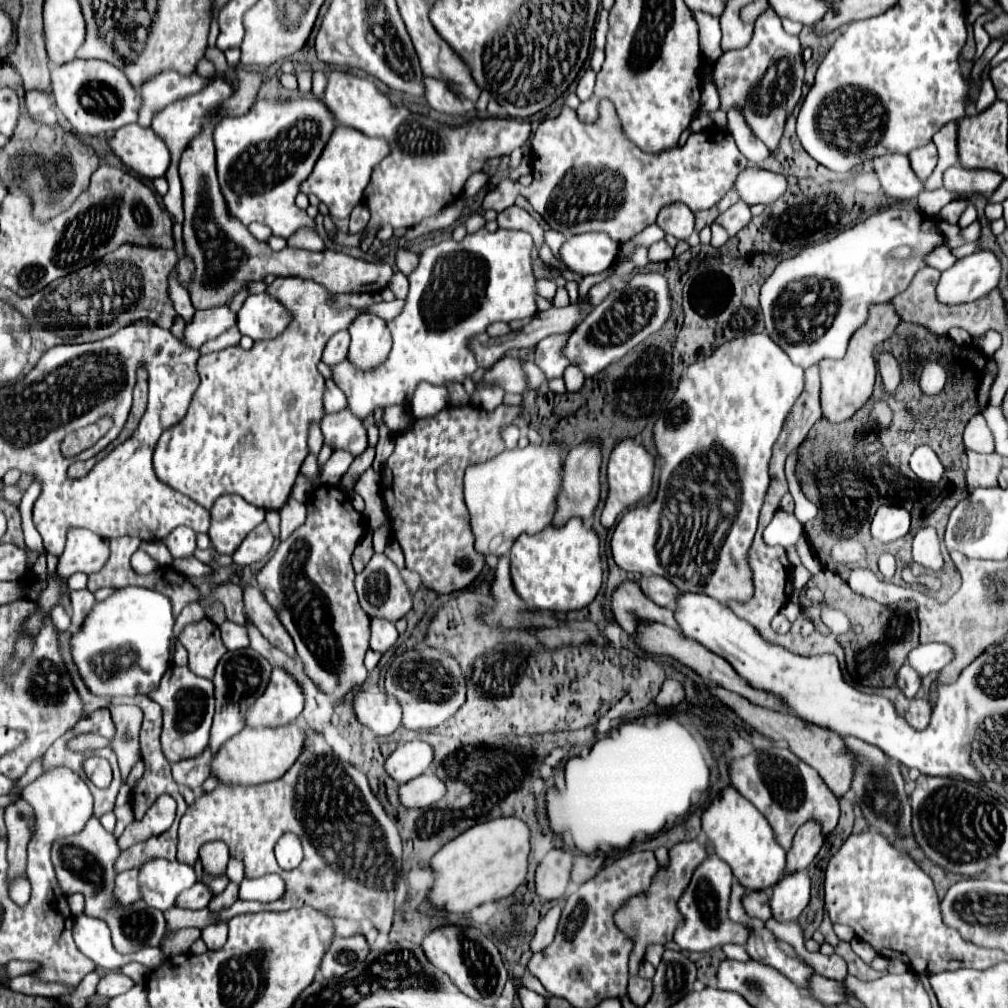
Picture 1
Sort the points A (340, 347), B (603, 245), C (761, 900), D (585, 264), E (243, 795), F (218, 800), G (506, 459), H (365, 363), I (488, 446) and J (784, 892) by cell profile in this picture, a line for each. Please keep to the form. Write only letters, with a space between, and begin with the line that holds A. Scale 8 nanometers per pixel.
A
B D
C
E F
G
H
I
J

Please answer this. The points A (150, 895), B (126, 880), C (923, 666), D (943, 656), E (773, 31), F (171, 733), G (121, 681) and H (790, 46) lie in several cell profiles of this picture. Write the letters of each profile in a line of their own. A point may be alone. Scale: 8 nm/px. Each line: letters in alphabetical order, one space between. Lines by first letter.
A
B
C D
E H
F
G

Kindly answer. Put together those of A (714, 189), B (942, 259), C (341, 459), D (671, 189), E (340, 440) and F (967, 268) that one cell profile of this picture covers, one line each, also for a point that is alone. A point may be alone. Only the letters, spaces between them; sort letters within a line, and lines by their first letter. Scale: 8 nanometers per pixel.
A D
B
C
E
F

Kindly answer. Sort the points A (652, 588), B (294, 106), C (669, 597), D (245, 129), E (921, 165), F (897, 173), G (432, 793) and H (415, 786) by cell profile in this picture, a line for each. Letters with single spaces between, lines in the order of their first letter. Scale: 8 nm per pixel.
A C
B D
E
F
G H

